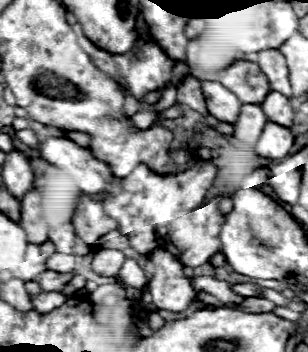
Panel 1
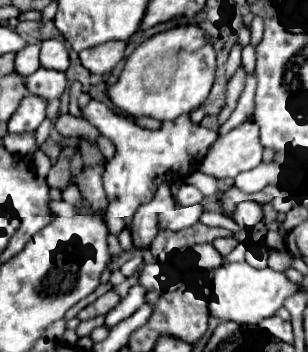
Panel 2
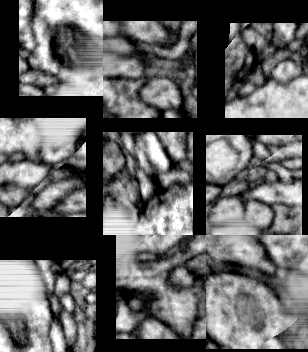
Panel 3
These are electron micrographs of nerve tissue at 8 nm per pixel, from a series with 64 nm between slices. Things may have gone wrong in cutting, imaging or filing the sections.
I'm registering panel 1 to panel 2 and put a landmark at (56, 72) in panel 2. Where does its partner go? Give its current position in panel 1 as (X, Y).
(256, 136)

